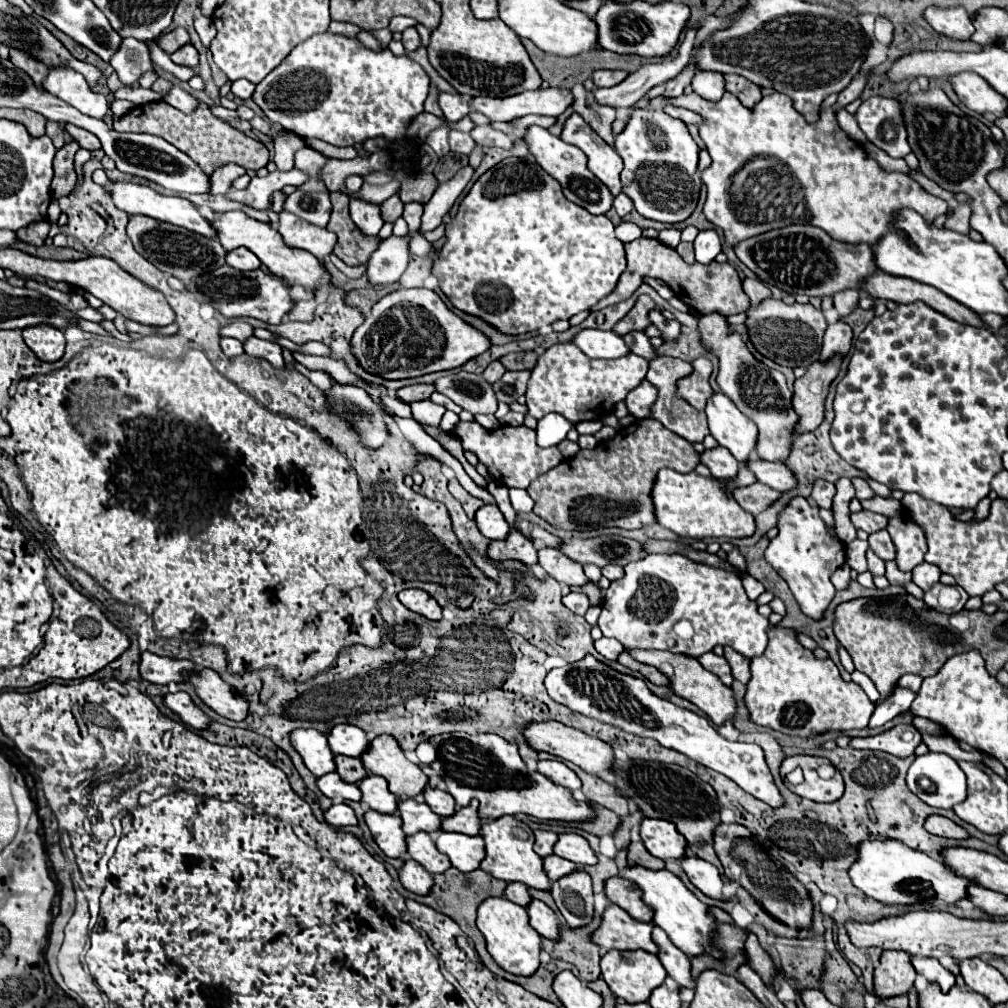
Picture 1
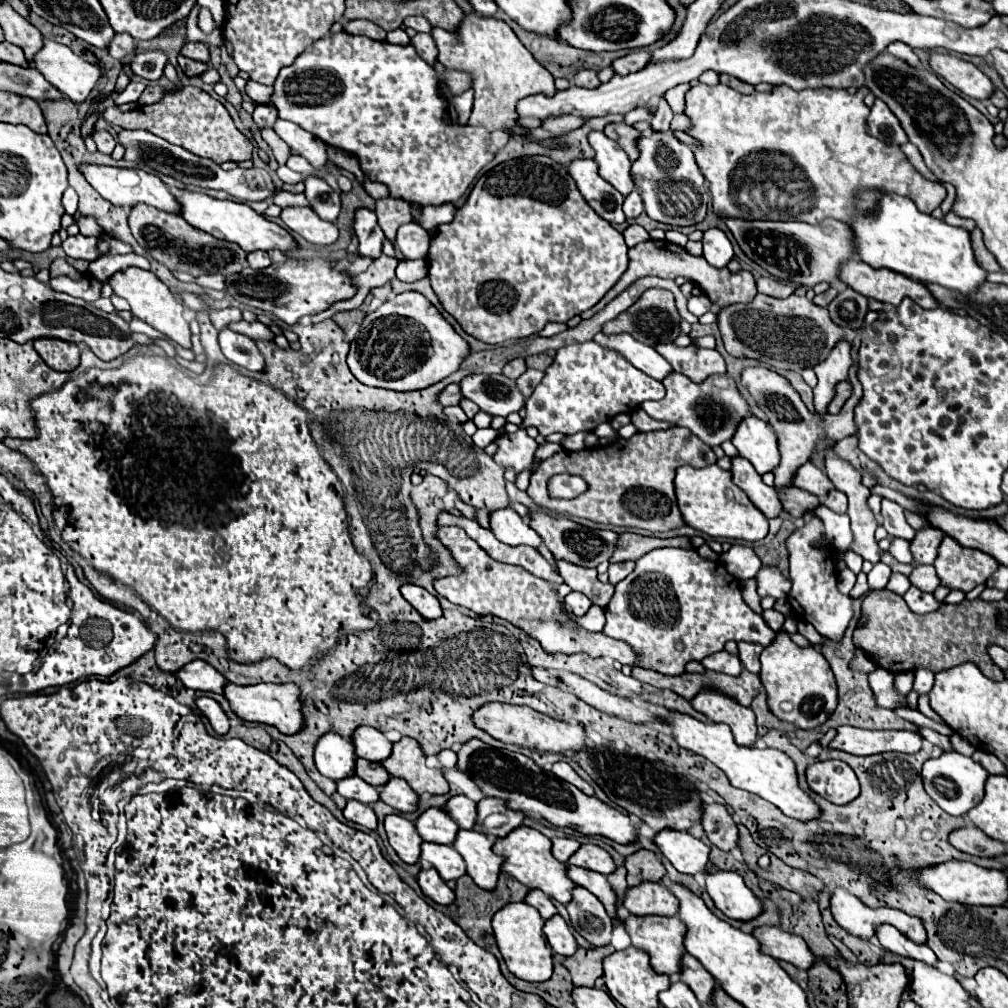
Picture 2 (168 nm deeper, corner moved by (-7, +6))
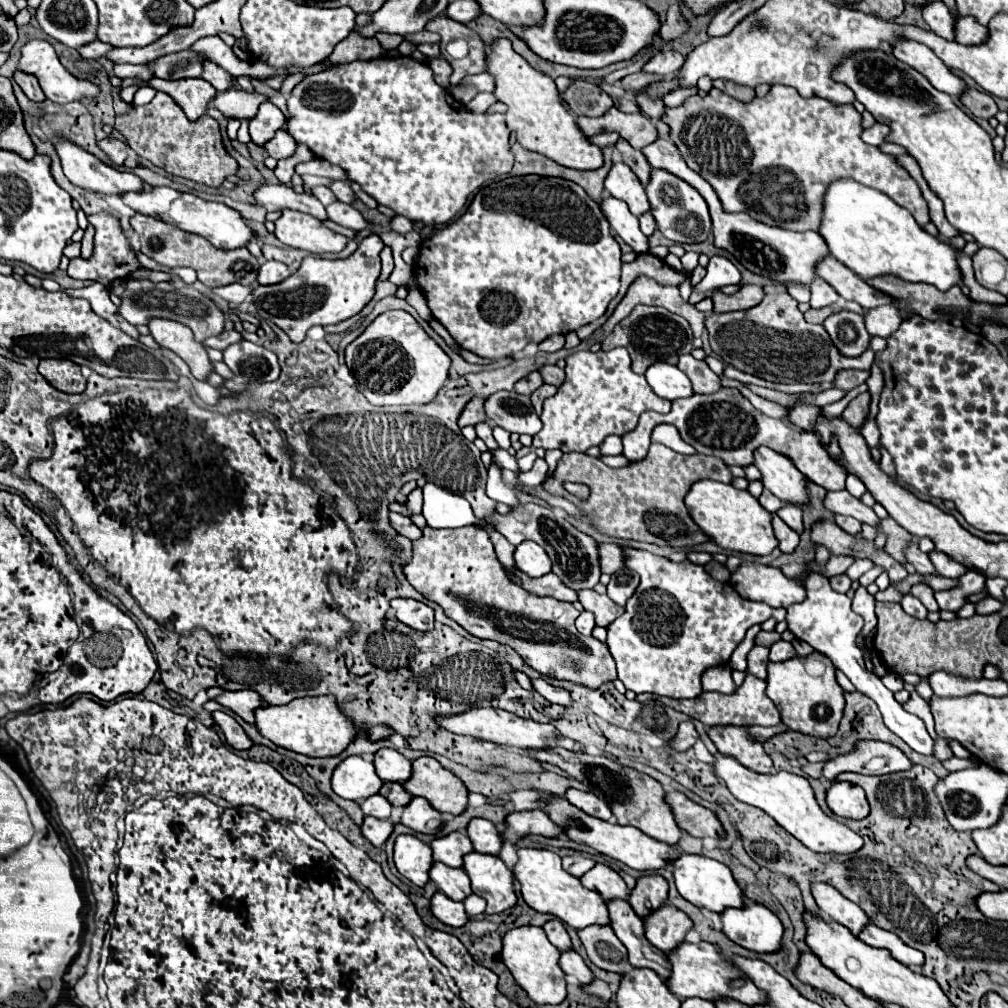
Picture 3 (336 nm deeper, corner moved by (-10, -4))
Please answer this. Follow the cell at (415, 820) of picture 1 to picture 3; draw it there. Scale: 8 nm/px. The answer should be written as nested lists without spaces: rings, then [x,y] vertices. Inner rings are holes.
[[[455,830],[447,836],[439,836],[429,846],[433,850],[433,860],[443,862],[445,866],[451,866],[451,868],[461,868],[463,854],[473,850],[471,842],[467,840],[467,834],[463,830],[459,830],[459,832]]]

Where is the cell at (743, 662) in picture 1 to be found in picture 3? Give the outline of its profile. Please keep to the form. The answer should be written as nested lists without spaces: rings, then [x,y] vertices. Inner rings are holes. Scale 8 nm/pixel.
[[[753,646],[747,656],[747,672],[765,680],[767,676],[767,664],[769,664],[769,648],[767,646]]]

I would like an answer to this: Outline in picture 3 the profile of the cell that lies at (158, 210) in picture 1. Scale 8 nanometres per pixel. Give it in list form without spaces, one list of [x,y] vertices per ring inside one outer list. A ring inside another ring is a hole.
[[[55,138],[55,148],[61,158],[61,166],[65,176],[71,180],[71,184],[97,192],[97,194],[127,194],[127,192],[143,192],[145,182],[131,174],[131,172],[119,172],[95,156],[89,156],[89,152],[83,152],[83,148]]]

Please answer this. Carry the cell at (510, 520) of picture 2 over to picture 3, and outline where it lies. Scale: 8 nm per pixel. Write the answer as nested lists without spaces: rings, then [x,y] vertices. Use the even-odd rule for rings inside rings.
[[[525,540],[515,548],[513,560],[515,560],[515,566],[529,576],[543,576],[551,572],[551,560],[547,552],[531,540]]]

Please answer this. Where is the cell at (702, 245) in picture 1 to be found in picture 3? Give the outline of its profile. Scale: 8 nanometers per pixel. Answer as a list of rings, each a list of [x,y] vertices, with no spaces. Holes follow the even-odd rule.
[[[711,256],[705,278],[699,284],[691,286],[691,290],[693,292],[709,292],[713,288],[727,286],[727,284],[739,284],[739,282],[741,282],[741,274],[733,266],[731,260],[727,260],[725,256]]]

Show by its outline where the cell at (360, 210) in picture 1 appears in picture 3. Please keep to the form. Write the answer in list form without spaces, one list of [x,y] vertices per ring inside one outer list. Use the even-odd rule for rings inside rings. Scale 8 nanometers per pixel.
[[[369,234],[345,260],[323,260],[307,256],[299,270],[287,280],[273,286],[255,286],[251,300],[259,318],[277,324],[293,342],[301,342],[307,330],[315,324],[327,326],[355,316],[375,294],[375,282],[381,274],[379,254],[383,246],[385,244],[377,234]]]

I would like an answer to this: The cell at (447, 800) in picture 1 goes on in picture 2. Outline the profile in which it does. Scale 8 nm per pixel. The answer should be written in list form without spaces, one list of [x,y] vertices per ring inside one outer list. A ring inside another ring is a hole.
[[[454,796],[448,800],[446,810],[462,830],[472,830],[476,826],[476,802],[470,798]]]

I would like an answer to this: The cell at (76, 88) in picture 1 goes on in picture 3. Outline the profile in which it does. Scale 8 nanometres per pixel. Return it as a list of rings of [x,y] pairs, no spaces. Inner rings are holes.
[[[29,40],[29,42],[21,48],[19,68],[21,68],[23,72],[35,74],[37,80],[39,80],[41,90],[43,90],[45,96],[47,96],[49,100],[53,100],[55,104],[69,104],[69,102],[81,100],[81,98],[95,98],[95,96],[99,96],[99,92],[101,92],[99,84],[95,84],[93,80],[79,78],[79,76],[73,76],[71,72],[67,72],[65,66],[59,62],[59,56],[57,56],[57,52],[53,50],[53,46],[51,46],[49,42],[45,42],[45,40]]]

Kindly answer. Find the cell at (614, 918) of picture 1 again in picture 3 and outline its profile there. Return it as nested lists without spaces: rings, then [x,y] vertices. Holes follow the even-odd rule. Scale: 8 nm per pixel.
[[[681,942],[677,948],[673,948],[669,954],[667,954],[669,962],[671,962],[671,976],[667,978],[667,988],[681,996],[681,998],[689,998],[689,996],[699,996],[699,998],[705,998],[705,1000],[715,1000],[717,996],[723,996],[723,998],[733,998],[733,1000],[739,1000],[747,1006],[753,1006],[753,1004],[761,1004],[765,1002],[765,994],[755,988],[755,984],[747,982],[745,986],[741,988],[735,988],[731,990],[727,986],[727,982],[731,978],[737,978],[741,976],[739,970],[735,970],[721,954],[719,950],[709,944],[709,942],[699,942],[699,944],[691,944],[691,942]]]

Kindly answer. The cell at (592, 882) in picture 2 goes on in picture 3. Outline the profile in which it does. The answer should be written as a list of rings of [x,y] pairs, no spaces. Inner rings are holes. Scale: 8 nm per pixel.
[[[619,898],[607,900],[605,904],[609,910],[613,932],[623,942],[623,946],[629,950],[629,962],[637,968],[651,968],[665,980],[669,976],[669,968],[665,968],[659,962],[649,960],[643,954],[643,946],[649,946],[649,948],[653,948],[653,946],[643,936],[643,920],[635,914],[631,904],[627,900],[619,900]]]

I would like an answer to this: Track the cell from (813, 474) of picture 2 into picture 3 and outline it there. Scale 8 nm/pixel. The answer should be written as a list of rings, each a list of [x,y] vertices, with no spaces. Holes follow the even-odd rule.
[[[837,490],[837,492],[827,492],[823,506],[835,514],[843,514],[843,516],[853,516],[863,524],[871,524],[877,526],[879,518],[875,516],[873,508],[867,508],[861,500],[853,498],[847,490]]]

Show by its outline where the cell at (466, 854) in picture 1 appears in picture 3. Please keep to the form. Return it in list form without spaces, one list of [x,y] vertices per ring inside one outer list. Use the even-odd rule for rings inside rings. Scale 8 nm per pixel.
[[[469,852],[463,856],[463,868],[471,878],[473,892],[487,900],[487,914],[499,914],[515,906],[513,874],[499,856]]]

